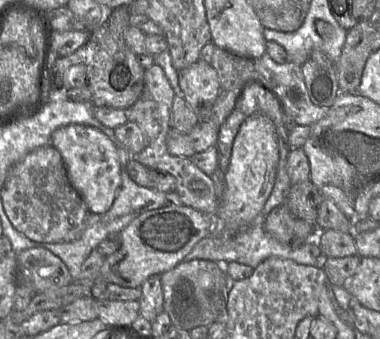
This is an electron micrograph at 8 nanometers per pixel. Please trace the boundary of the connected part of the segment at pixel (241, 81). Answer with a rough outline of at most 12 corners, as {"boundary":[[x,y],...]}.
{"boundary":[[216,46],[220,90],[258,82],[291,123],[311,126],[328,111],[313,104],[302,68],[266,52],[244,58]]}

